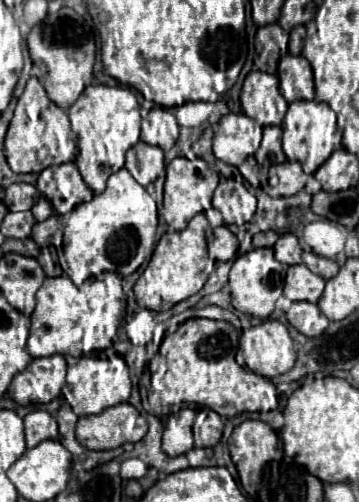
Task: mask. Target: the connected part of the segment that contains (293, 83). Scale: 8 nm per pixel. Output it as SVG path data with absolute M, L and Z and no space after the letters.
M287 55L279 63L279 91L291 103L297 99L313 99L313 71L303 55Z

